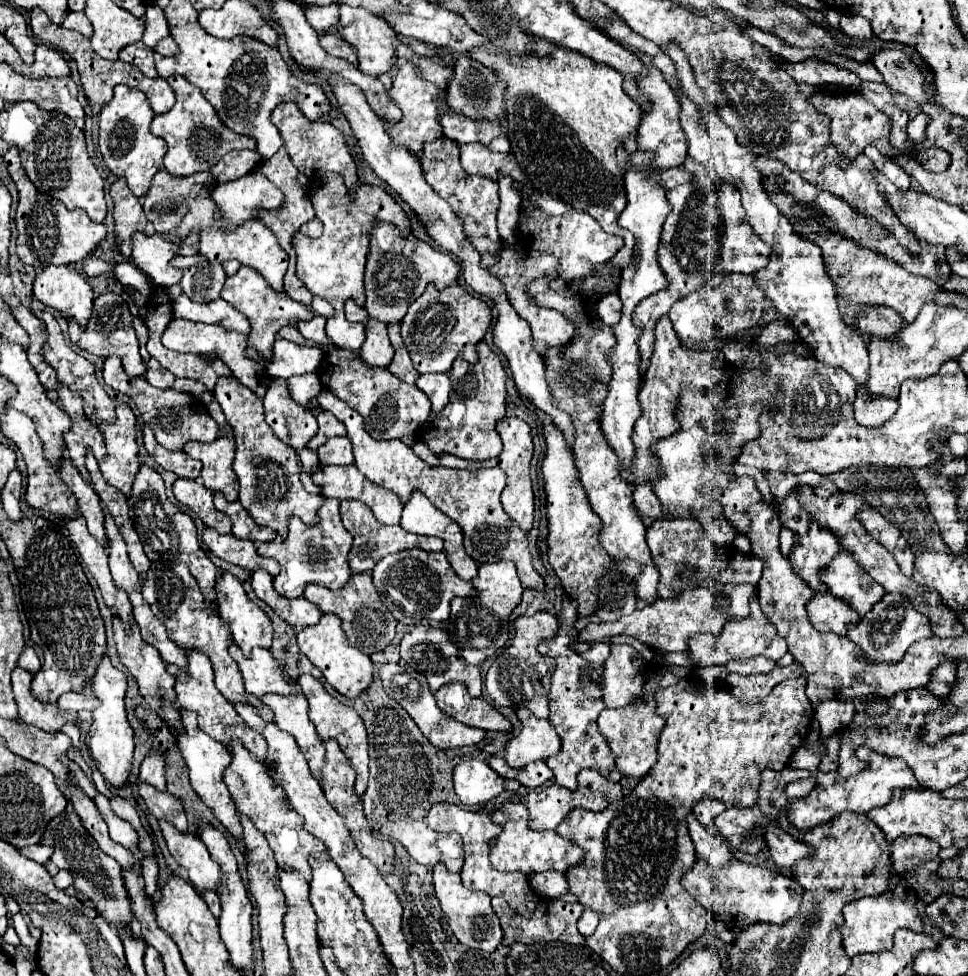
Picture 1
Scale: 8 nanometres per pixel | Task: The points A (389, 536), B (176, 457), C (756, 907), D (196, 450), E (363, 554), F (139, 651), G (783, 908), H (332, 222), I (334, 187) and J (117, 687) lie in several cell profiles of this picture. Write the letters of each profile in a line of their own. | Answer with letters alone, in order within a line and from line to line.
A E
B
C G
D
F
H I
J

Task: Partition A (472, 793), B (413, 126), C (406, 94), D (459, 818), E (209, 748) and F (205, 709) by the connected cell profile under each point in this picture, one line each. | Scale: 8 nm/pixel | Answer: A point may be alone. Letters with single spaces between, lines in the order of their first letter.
A
B C
D
E
F

